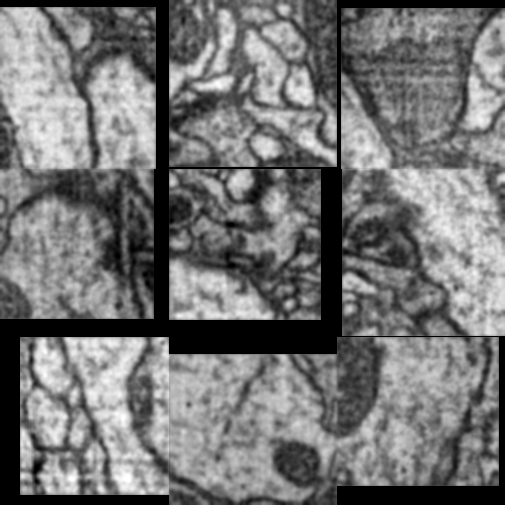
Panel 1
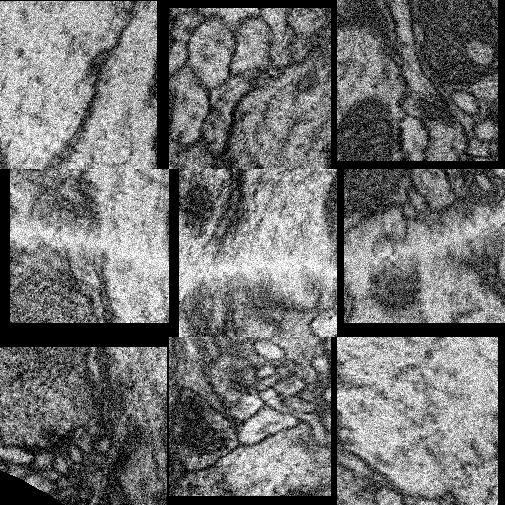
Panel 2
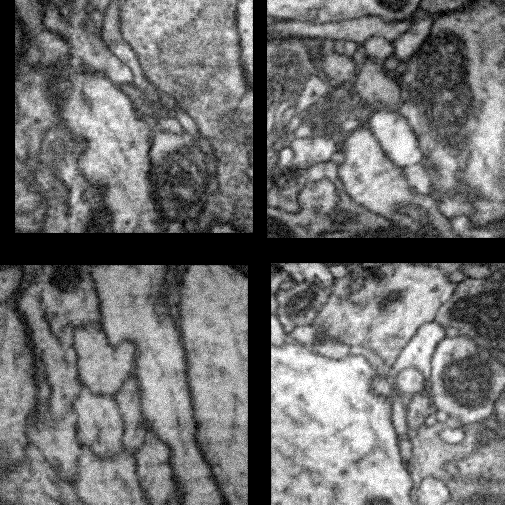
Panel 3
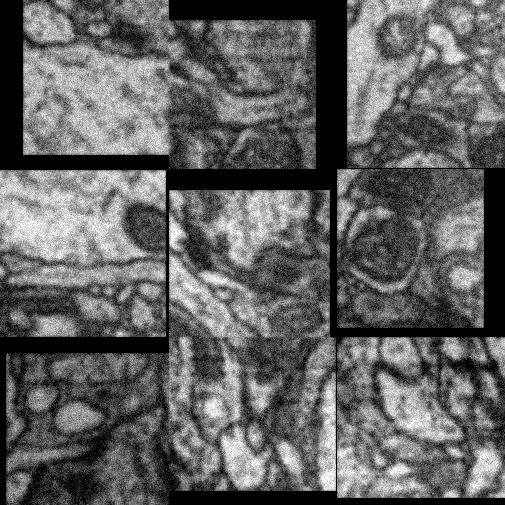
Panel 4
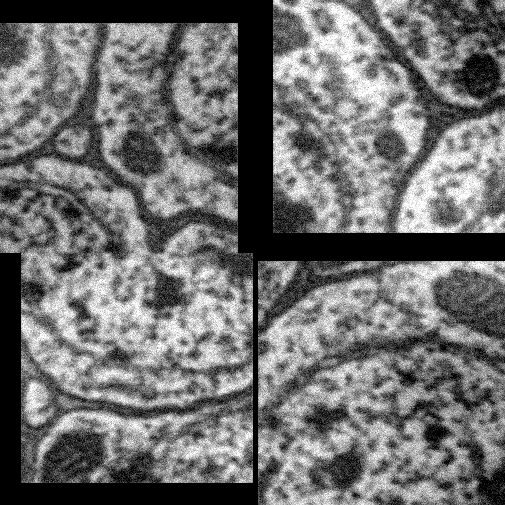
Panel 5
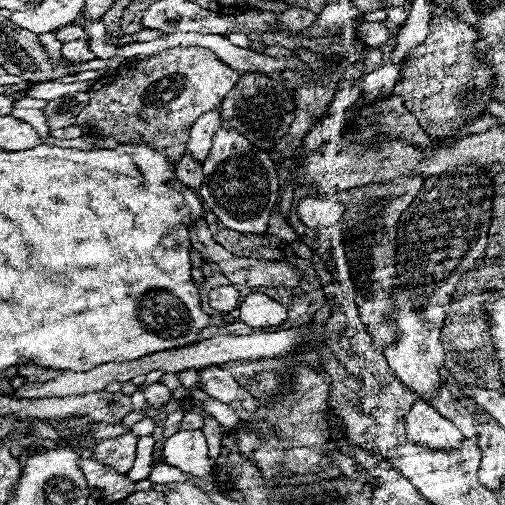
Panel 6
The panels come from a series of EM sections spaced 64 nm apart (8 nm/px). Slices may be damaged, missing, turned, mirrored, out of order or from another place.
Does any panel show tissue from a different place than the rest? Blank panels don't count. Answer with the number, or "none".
5

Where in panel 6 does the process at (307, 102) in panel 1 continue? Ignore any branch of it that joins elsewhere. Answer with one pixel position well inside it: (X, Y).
(188, 449)

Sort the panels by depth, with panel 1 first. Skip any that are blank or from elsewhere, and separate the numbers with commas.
1, 2, 3, 4, 6

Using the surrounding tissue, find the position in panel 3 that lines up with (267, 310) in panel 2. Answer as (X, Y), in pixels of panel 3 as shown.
(490, 470)

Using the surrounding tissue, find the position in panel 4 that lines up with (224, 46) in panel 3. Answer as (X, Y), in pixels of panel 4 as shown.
(305, 43)

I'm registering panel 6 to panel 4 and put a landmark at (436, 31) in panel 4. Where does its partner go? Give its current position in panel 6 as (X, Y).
(99, 467)

